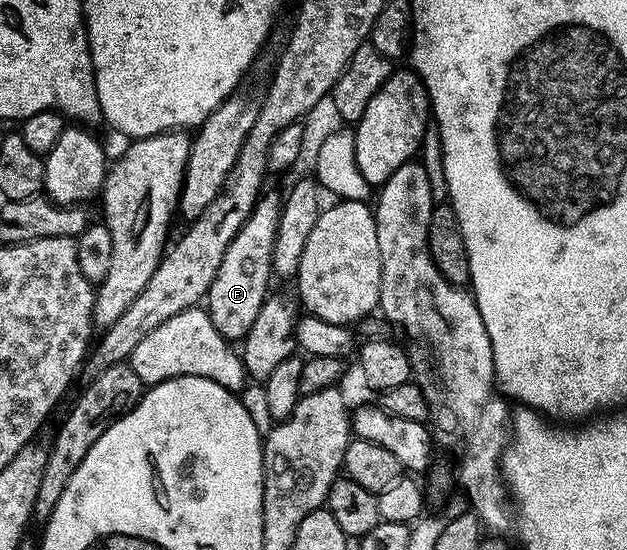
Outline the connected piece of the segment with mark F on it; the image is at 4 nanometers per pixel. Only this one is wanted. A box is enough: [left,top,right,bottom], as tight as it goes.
[205,192,281,343]

